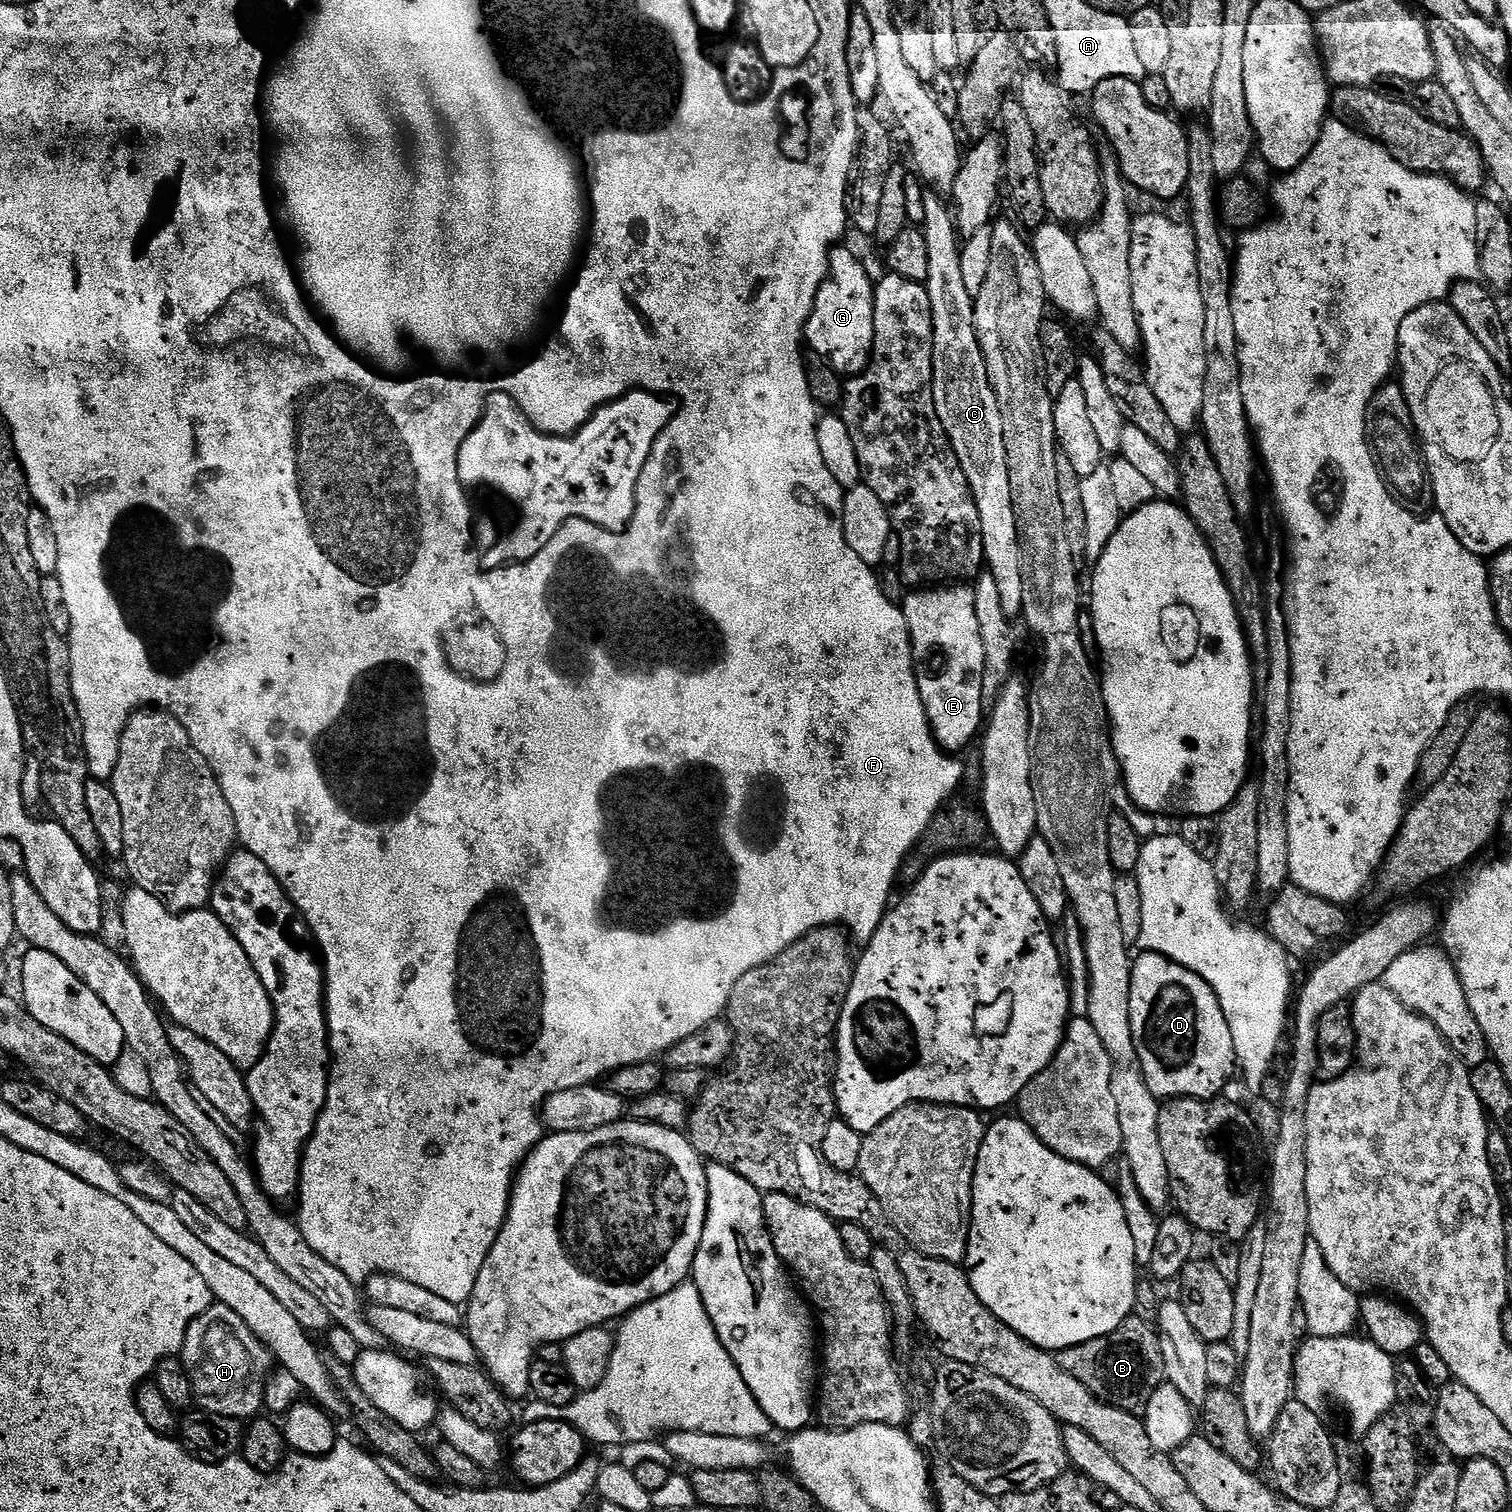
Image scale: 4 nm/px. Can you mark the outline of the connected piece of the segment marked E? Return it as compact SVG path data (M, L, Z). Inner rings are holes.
M936 586L907 594L902 607L912 639L912 659L916 661L922 706L940 747L949 754L960 754L975 736L977 739L981 735L986 720L986 701L982 698L984 659L976 594L968 586Z

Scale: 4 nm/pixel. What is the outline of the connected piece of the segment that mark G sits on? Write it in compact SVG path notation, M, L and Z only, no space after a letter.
M837 246L832 249L832 256L828 259L828 278L818 290L816 305L808 319L808 325L804 327L804 337L807 347L816 351L815 355L820 358L826 357L826 363L841 377L851 378L858 376L868 368L872 360L872 349L876 330L874 328L874 302L876 290L874 276L864 269L864 264L845 246Z

